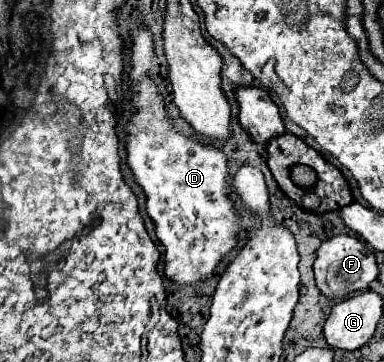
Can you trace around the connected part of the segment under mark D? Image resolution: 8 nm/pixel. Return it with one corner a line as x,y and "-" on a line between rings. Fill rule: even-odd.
135,29
131,55
133,69
129,79
137,113
127,125
127,163
135,181
145,187
147,213
157,225
157,239
165,245
165,275
177,285
197,283
211,277
217,263
237,245
239,227
233,203
229,201
231,187
227,185
227,159
223,151
201,145
193,137
185,137
171,127
159,89
149,77
153,67
151,57
151,33
147,29

